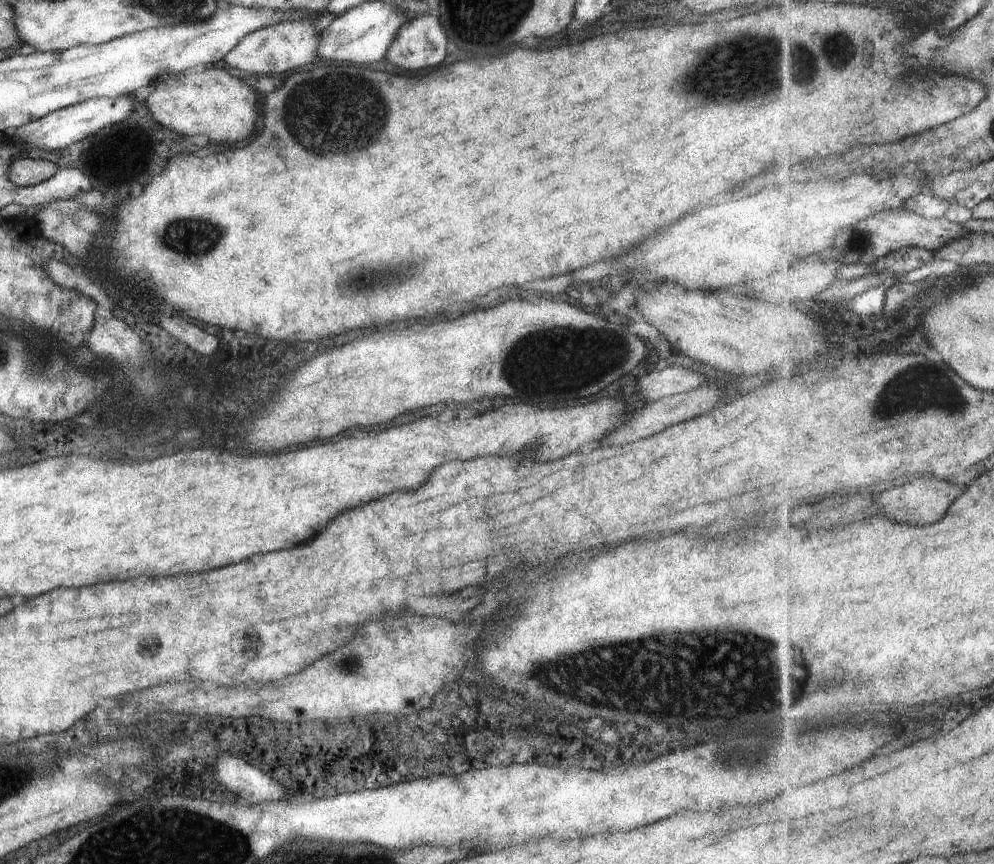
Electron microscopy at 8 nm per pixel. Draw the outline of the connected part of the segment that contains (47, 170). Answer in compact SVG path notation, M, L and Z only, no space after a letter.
M13 156L7 166L7 182L11 182L13 186L28 187L50 179L58 168L53 162L44 159Z

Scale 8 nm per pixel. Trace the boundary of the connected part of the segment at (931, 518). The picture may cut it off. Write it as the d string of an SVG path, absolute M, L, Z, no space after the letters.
M915 476L908 483L898 487L892 487L883 491L874 499L882 506L882 512L886 517L900 523L933 524L939 522L949 507L963 494L965 488L955 484L952 480L941 480L931 476Z

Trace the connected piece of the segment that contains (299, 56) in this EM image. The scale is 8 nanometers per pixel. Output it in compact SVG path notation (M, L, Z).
M303 18L303 20L287 20L287 22L277 22L265 28L259 28L254 32L245 34L223 59L227 66L242 70L252 74L288 74L289 70L295 70L309 63L314 63L319 59L317 56L317 42L321 31L315 30L313 21L315 18Z

